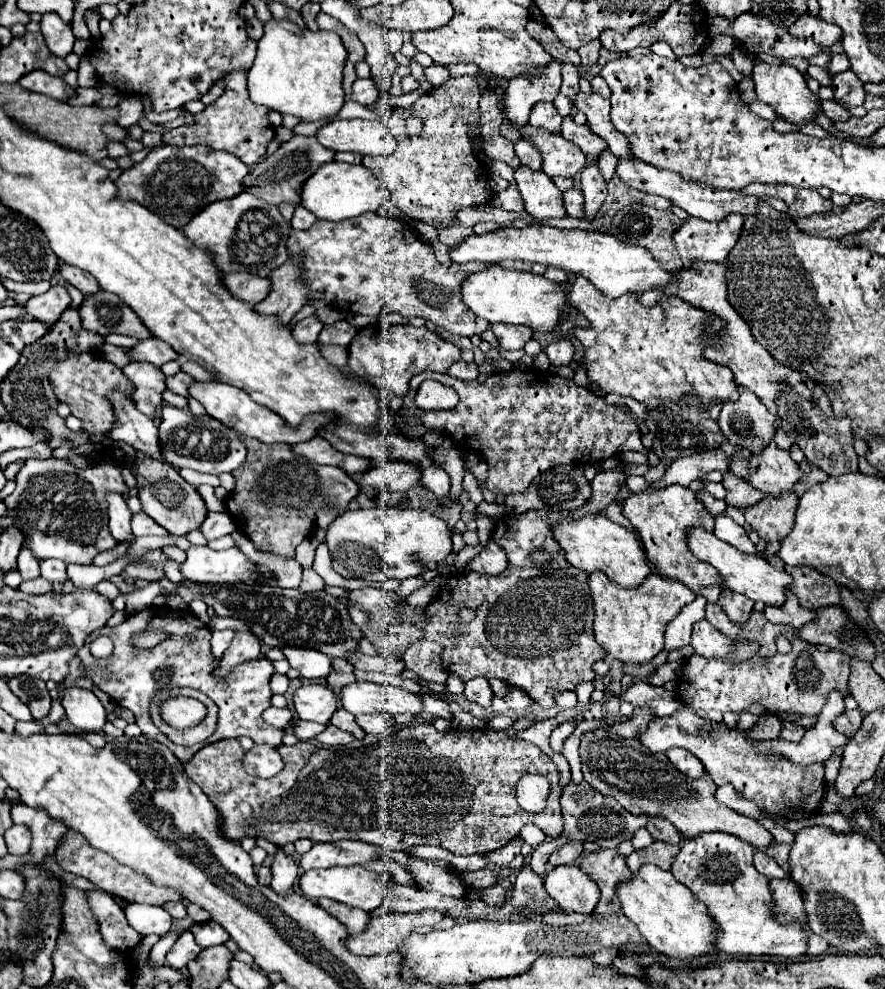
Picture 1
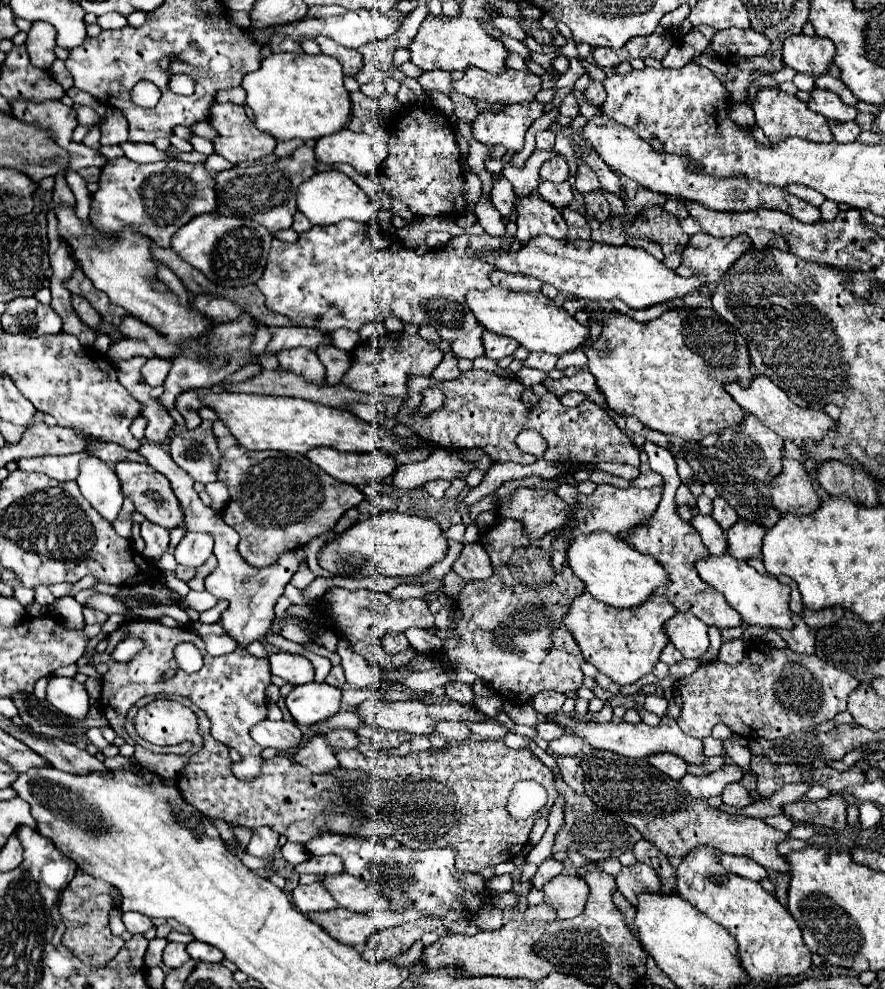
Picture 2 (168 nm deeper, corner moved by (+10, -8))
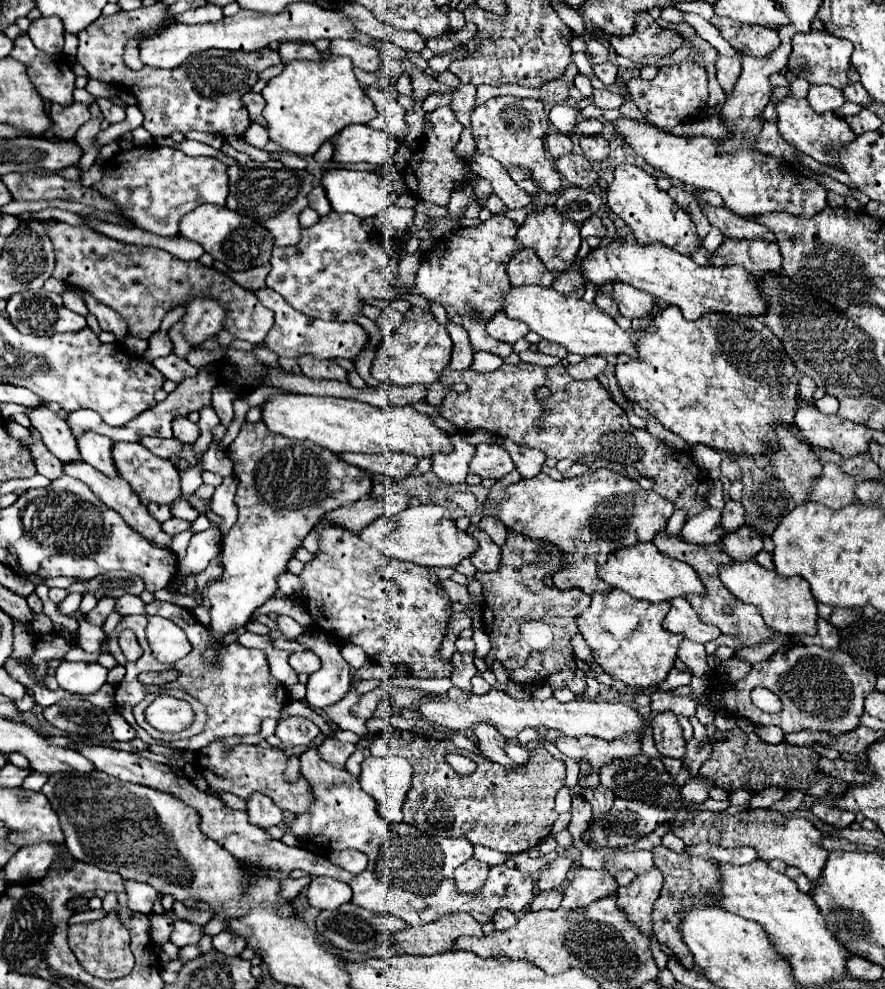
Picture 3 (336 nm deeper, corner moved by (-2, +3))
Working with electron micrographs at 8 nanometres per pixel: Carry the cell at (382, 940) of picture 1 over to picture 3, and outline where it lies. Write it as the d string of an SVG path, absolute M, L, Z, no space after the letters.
M456 912L442 916L432 924L410 926L396 932L394 944L406 954L440 954L452 950L458 936L484 936L484 932L472 916Z

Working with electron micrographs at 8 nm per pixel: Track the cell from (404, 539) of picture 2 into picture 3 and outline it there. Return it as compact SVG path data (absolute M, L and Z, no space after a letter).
M418 504L398 512L396 516L378 518L360 532L360 538L390 558L420 564L420 566L454 568L460 564L462 558L468 558L478 548L476 540L470 534L456 528L448 510L436 504L428 504L428 506Z

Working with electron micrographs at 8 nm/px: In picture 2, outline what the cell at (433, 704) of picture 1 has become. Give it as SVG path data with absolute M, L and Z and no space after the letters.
M442 723L440 727L436 727L436 733L444 739L448 739L450 743L456 741L466 741L472 737L472 731L464 725L464 723Z

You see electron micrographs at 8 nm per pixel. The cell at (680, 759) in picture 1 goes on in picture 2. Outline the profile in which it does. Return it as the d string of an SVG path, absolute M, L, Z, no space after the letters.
M654 753L648 757L648 763L654 765L658 771L666 773L672 779L682 779L686 775L686 761L672 755L672 753Z

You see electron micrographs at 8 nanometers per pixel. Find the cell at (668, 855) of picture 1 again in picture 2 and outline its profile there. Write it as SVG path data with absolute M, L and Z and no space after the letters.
M634 863L632 867L624 867L620 875L616 877L618 891L636 907L638 905L638 895L644 891L660 891L660 877L652 867L644 863Z

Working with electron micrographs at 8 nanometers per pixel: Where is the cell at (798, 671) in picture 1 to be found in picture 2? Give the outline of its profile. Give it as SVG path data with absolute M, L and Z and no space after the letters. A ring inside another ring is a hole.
M752 647L748 657L740 665L726 665L720 661L704 663L698 667L696 673L680 679L676 683L676 689L680 691L684 699L682 707L682 717L678 721L680 729L686 735L692 735L696 739L704 739L710 735L712 727L716 723L724 723L726 727L732 729L732 733L740 737L762 737L762 739L778 739L778 737L788 737L796 731L812 731L820 723L834 719L838 713L846 711L848 705L848 695L858 687L858 681L832 667L830 663L824 663L814 655L798 655L788 649L768 649L768 651L758 651L758 647ZM754 665L762 665L758 671L752 671ZM806 711L806 713L802 713Z

